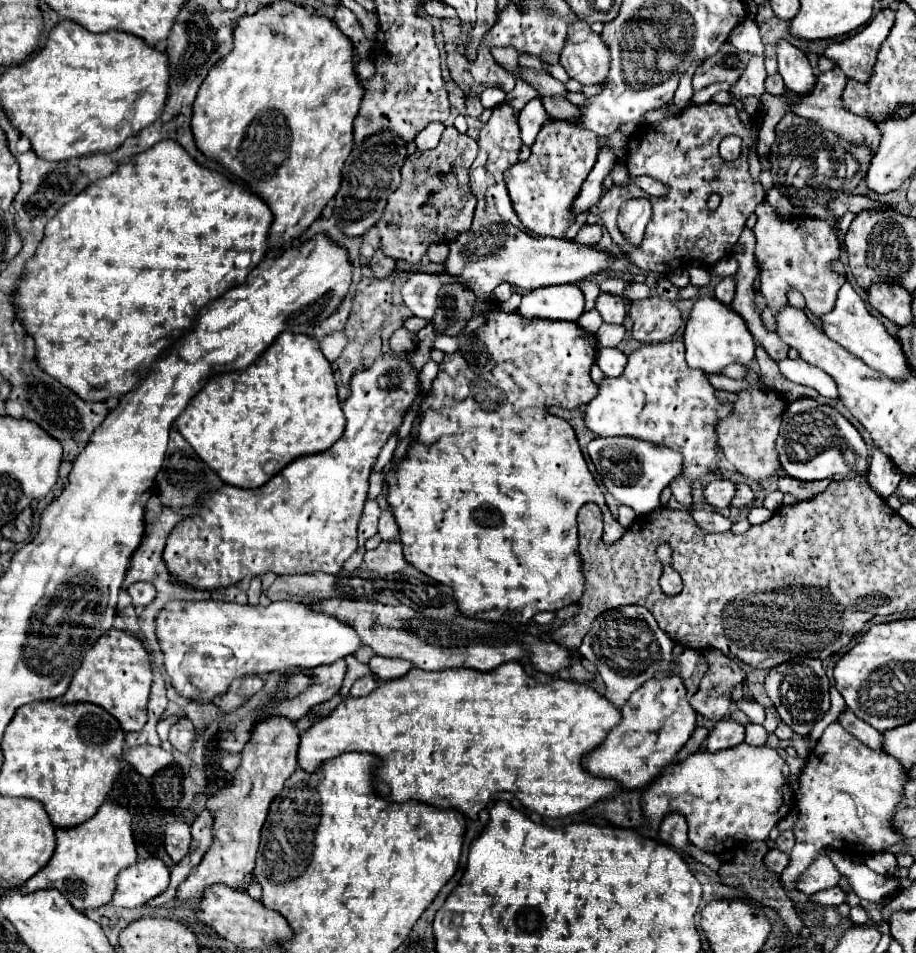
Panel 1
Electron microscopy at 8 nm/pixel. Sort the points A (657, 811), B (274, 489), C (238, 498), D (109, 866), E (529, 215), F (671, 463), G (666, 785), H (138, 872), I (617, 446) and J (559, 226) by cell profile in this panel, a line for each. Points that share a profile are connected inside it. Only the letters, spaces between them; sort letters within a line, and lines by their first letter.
A G
B C
D
E J
F I
H

